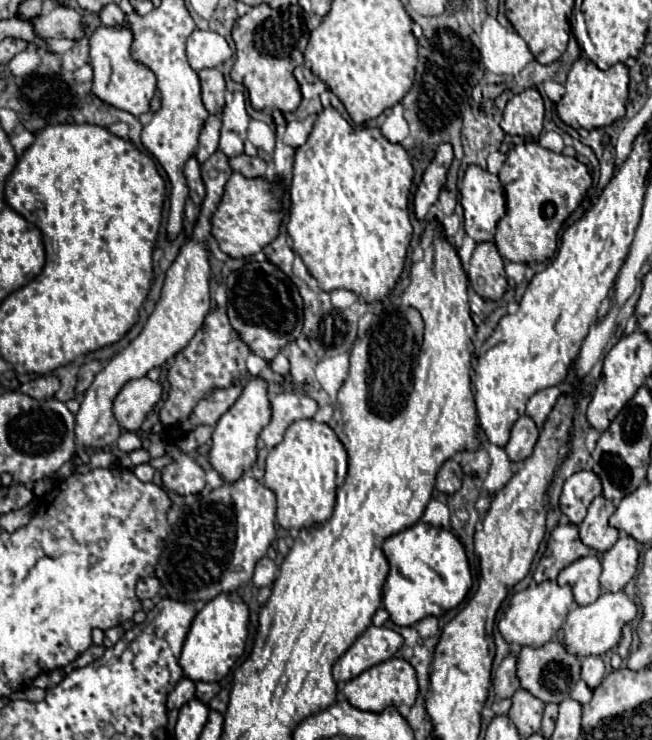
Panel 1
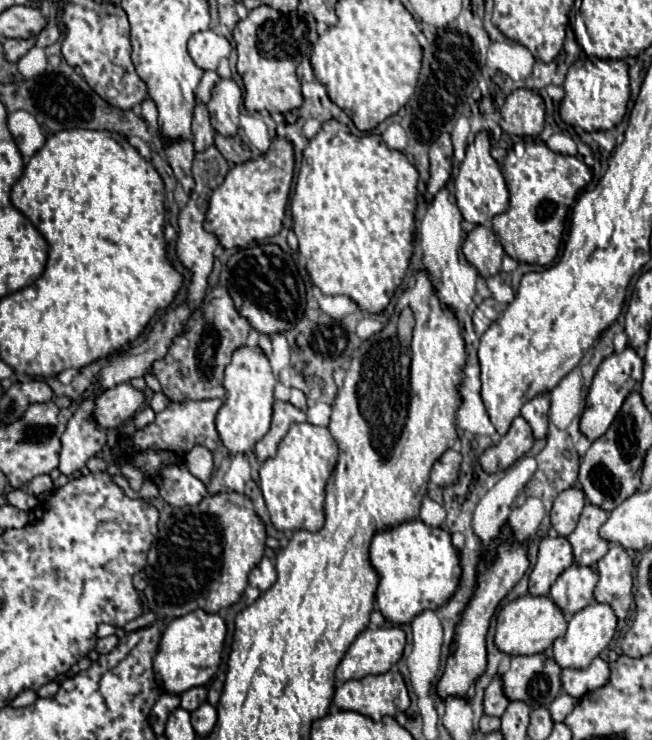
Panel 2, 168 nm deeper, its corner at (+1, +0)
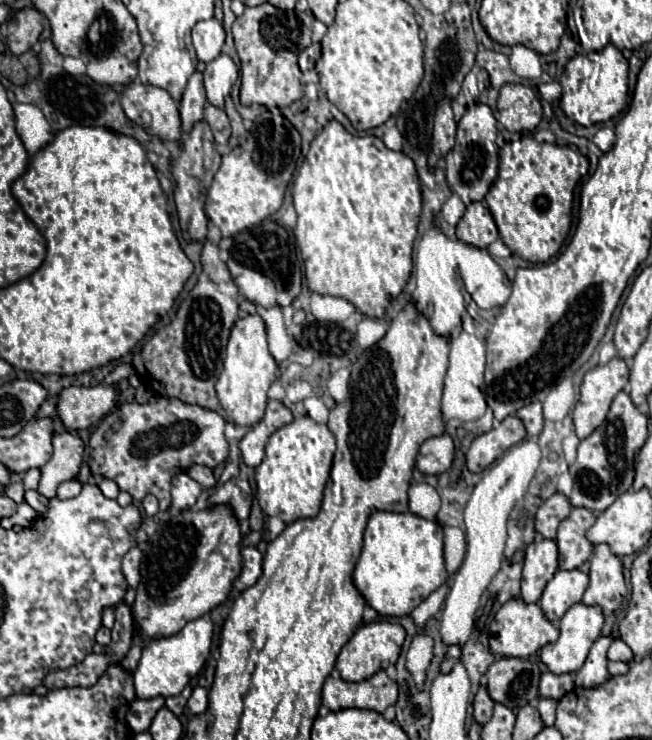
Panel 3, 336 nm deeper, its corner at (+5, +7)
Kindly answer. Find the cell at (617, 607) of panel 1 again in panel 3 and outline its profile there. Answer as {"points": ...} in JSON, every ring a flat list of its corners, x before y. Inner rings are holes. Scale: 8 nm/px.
{"points":[[584,603,572,605,566,611,566,615,560,619,560,639,556,643,548,643,542,647,542,653,540,653,542,663,552,673,574,673,574,671,578,671,584,665,596,637,600,637,602,627,604,627,604,611,598,605,584,605]]}

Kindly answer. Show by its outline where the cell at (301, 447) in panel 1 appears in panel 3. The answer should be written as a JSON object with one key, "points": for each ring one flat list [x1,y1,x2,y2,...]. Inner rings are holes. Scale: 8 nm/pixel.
{"points":[[308,415,296,417,290,425,280,427,266,443,266,457,256,467,258,503,268,517,280,517,284,523,292,523,306,517,316,517,322,503,322,491,332,467,332,455,336,441,324,423,310,419]]}

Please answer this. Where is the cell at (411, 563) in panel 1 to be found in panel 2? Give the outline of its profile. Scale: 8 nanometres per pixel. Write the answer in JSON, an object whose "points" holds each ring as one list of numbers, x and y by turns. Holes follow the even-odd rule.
{"points":[[408,520,398,526,392,526,390,530,380,530,374,534,372,544,370,544,370,564,378,574,378,590,376,590,376,602,378,610,384,614,386,620,396,622,396,624,406,624,420,612,432,608,440,608,458,588,460,582,460,558,456,548,452,546,450,532,442,528,432,528,424,524,422,520]]}

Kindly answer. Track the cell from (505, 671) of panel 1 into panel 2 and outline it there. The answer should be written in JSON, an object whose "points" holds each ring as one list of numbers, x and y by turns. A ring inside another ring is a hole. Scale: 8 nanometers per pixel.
{"points":[[496,678,486,688,486,694,484,694,484,714,488,714,488,716,502,716,506,706,508,706,508,698,504,696,504,692,500,688,500,678]]}

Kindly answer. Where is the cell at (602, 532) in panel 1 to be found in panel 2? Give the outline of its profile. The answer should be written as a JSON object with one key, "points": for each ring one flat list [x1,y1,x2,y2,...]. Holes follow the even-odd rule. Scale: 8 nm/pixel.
{"points":[[594,504,584,506,576,530,568,536,574,554,574,564,592,566,604,556,604,552,608,552,608,542,602,540,598,534,606,518,608,514,602,508,596,508]]}

